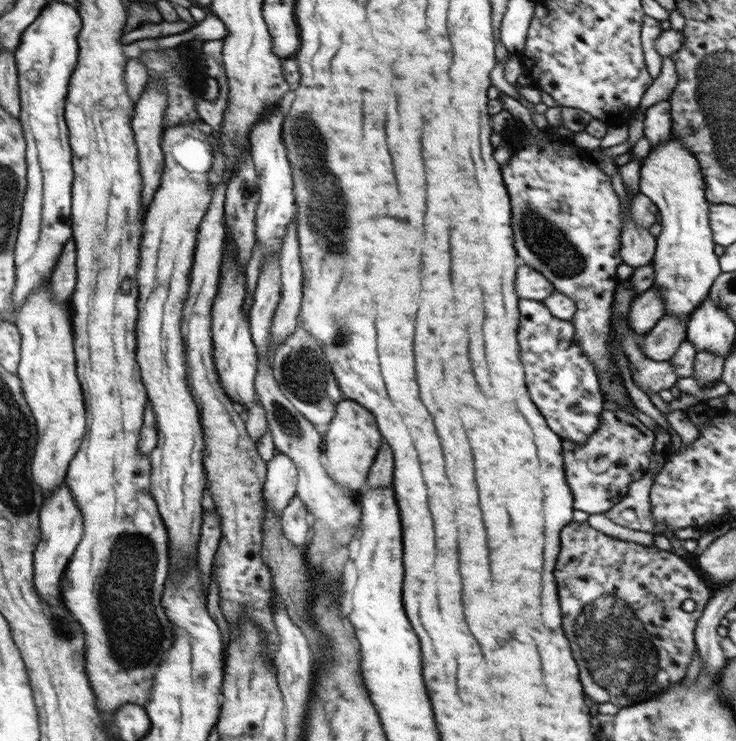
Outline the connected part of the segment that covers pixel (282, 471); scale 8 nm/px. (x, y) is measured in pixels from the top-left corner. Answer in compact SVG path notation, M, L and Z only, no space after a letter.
M278 453L267 462L267 475L263 484L265 504L280 515L295 497L297 468L289 456Z

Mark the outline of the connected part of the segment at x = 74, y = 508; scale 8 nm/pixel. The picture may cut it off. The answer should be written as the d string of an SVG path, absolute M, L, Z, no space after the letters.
M67 478L65 482L53 494L44 496L43 505L40 512L40 528L41 539L36 545L35 555L33 562L36 564L36 576L33 578L33 582L36 584L37 593L42 596L42 599L46 600L49 605L60 604L60 590L58 590L58 582L60 582L60 576L64 574L64 568L66 564L73 558L74 550L77 550L78 542L81 542L82 536L82 513L80 507L77 505L76 498L73 497L72 490L67 485Z

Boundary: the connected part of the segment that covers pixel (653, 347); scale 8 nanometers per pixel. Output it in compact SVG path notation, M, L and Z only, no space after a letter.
M665 314L642 342L643 354L650 360L671 360L678 347L687 340L687 327L673 314Z

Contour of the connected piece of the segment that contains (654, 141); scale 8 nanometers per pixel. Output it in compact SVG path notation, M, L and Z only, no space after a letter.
M660 101L647 108L644 120L644 137L651 149L668 141L672 131L670 101Z

